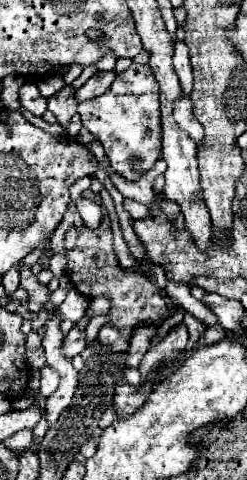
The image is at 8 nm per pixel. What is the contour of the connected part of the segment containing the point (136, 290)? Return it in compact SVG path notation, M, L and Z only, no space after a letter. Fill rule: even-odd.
M68 205L68 213L72 213L72 217L66 215L62 219L60 227L52 235L52 243L50 243L52 253L64 253L68 257L66 275L72 281L74 289L78 289L86 297L108 295L112 299L112 307L110 307L110 317L112 319L106 327L100 329L98 343L112 353L126 353L134 327L148 325L148 323L158 323L158 321L168 317L166 297L144 273L138 273L138 271L136 273L124 273L124 269L120 267L120 263L114 255L112 223L110 223L106 213L104 213L104 221L98 229L84 227L82 219L76 213L76 205ZM72 227L78 231L78 241L76 241L76 247L72 251L66 251L64 249L64 237Z

